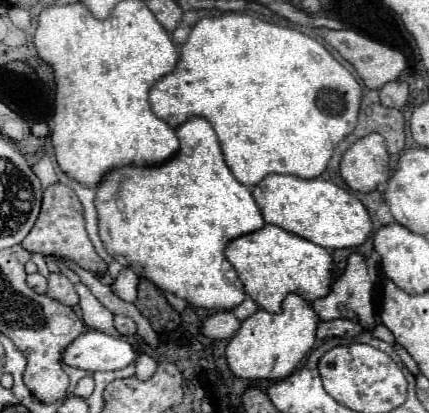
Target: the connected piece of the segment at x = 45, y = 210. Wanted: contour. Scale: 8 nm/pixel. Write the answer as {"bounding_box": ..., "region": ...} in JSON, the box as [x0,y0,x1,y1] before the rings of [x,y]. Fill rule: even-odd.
{"bounding_box":[21,184,107,272],"region":[[[53,184],[45,190],[39,220],[35,222],[35,228],[31,228],[31,232],[27,234],[27,240],[23,240],[21,246],[27,248],[29,252],[39,252],[39,254],[61,258],[61,260],[73,260],[75,264],[79,264],[81,268],[85,268],[89,272],[107,270],[107,264],[99,258],[99,254],[95,252],[95,248],[87,236],[83,206],[79,202],[79,198],[75,196],[75,192],[69,186],[63,186],[63,184]]]}

